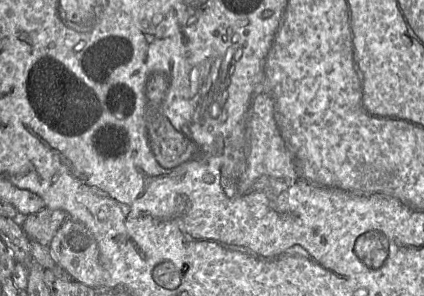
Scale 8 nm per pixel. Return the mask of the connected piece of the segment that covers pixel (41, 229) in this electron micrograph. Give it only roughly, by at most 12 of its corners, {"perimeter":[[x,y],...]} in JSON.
{"perimeter":[[45,207],[20,217],[30,240],[49,246],[68,219],[64,210]]}

